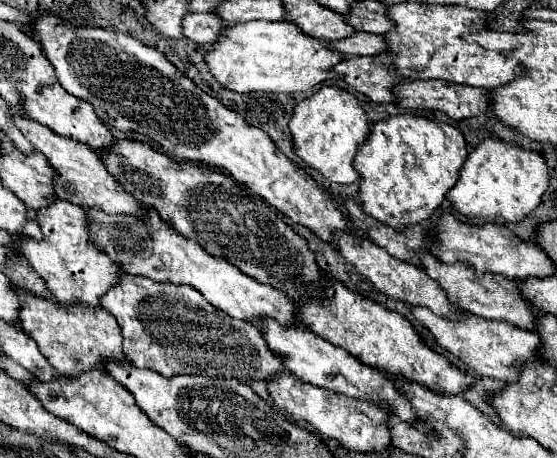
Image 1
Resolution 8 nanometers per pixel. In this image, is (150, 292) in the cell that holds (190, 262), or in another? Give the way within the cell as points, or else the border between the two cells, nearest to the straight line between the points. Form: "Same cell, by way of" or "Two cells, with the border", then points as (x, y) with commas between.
Two cells, with the border (122, 273), (147, 277), (160, 283), (192, 286), (195, 290), (201, 292), (207, 299), (207, 302), (220, 309)

